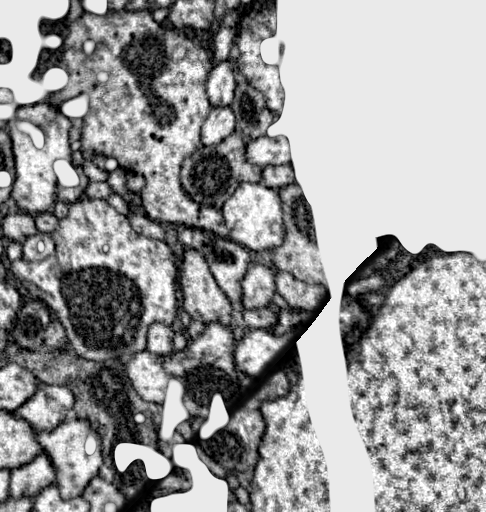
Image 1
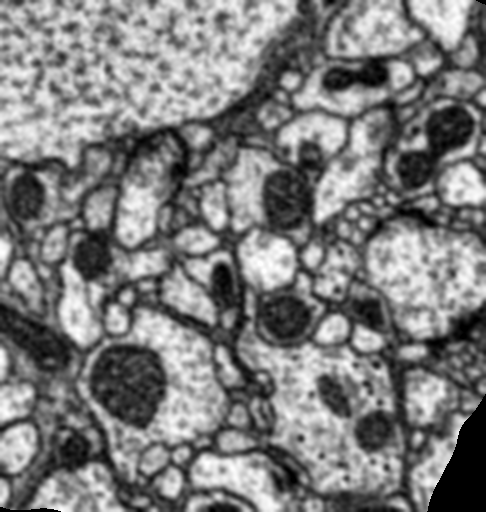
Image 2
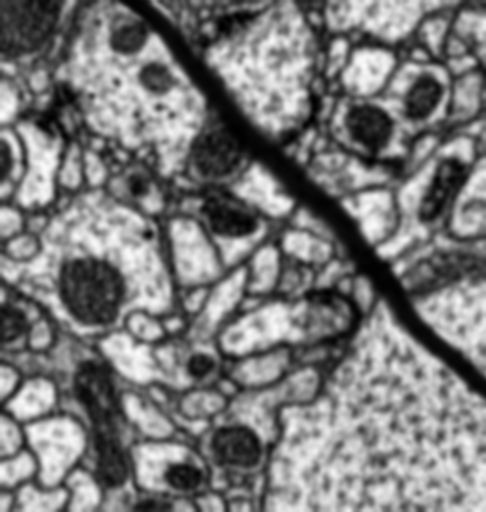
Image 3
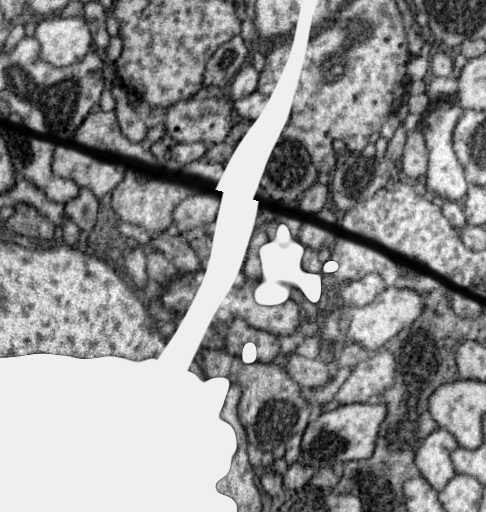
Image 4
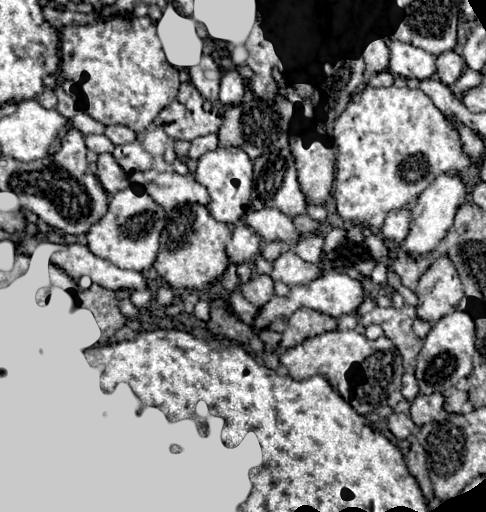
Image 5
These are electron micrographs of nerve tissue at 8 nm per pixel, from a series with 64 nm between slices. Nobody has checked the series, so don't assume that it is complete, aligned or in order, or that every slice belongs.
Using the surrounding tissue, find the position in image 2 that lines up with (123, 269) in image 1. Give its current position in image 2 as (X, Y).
(171, 368)

